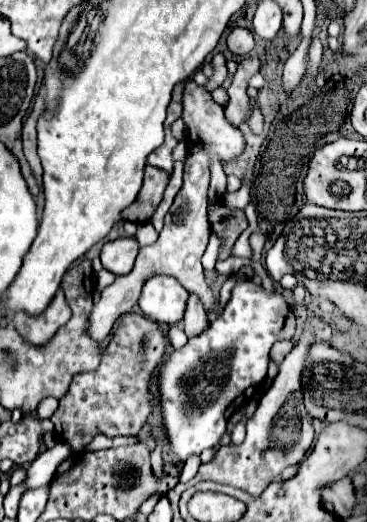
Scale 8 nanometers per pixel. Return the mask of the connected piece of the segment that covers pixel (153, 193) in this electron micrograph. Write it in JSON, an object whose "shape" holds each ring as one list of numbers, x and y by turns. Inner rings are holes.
{"shape":[[146,165,144,185,142,185,136,201,122,211,122,219,132,221,132,223,146,223,154,215,158,203,162,201,162,193,168,185,168,179,170,179,170,173,164,173,164,169]]}

